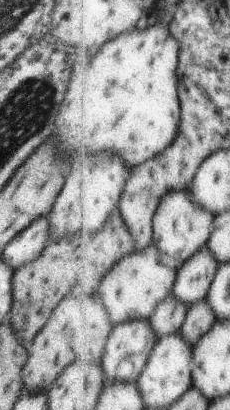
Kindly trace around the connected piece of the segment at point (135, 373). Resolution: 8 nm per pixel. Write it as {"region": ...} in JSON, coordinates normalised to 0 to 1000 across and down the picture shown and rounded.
{"region":[[[565,780],[504,793],[439,876],[465,929],[596,929],[687,837],[652,780]]]}

